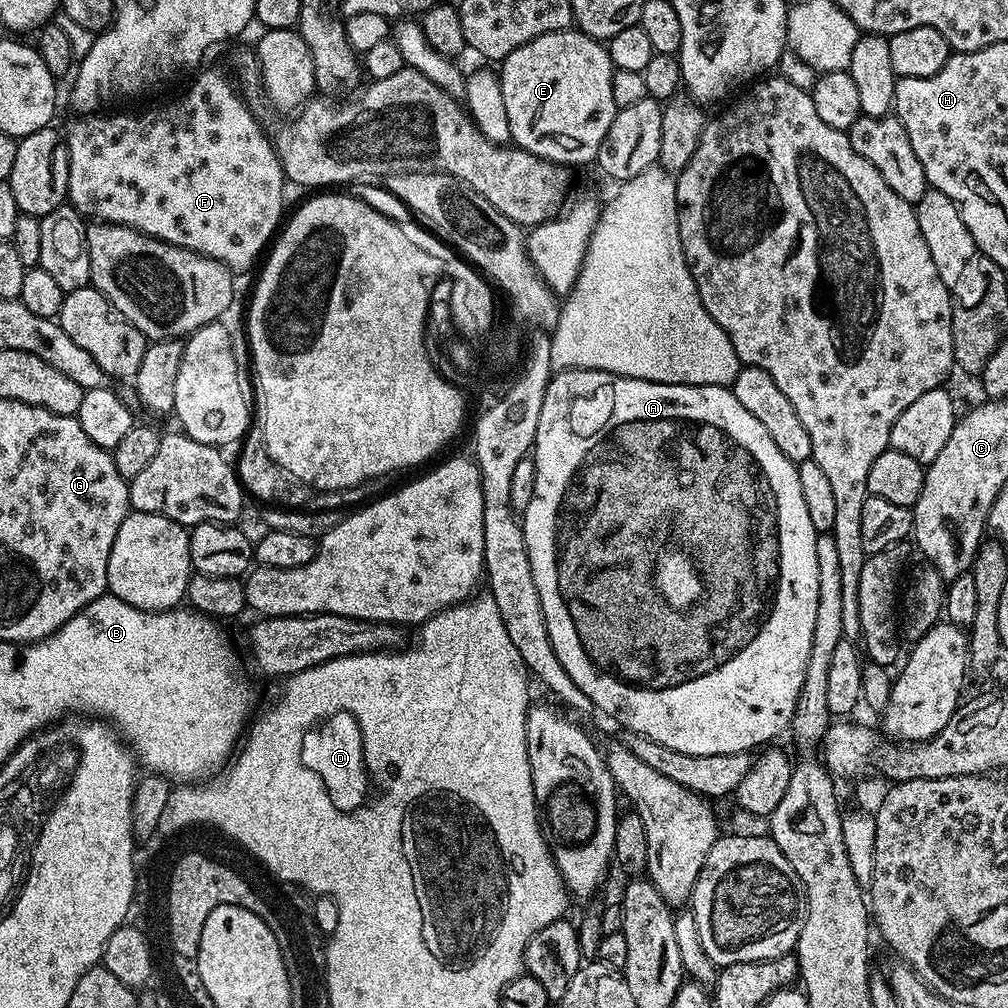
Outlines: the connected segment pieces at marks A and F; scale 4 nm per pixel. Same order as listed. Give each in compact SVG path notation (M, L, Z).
M566 368L566 369L563 369L563 370L560 370L560 371L557 371L557 372L556 372L556 373L555 373L555 375L553 375L553 377L552 377L552 379L551 379L551 380L549 380L549 381L548 381L548 385L547 385L547 386L546 386L546 394L545 394L545 395L544 395L544 397L543 397L543 398L542 398L542 410L541 410L541 411L540 411L540 413L539 413L539 414L538 414L538 430L537 430L537 431L536 431L536 442L535 442L535 445L534 445L534 459L535 459L535 461L536 461L536 481L535 481L535 482L534 482L534 498L530 498L530 506L526 506L526 510L525 510L525 511L524 511L524 512L523 512L523 514L522 514L522 523L523 523L523 528L524 528L524 536L525 536L525 546L526 546L526 550L527 550L527 551L528 551L528 554L529 554L529 562L530 562L530 568L531 568L531 570L532 570L532 571L533 571L533 576L534 576L534 584L535 584L535 585L536 585L536 586L537 586L537 590L538 590L538 594L539 594L539 595L540 595L540 598L541 598L541 606L542 606L542 612L543 612L543 613L544 613L544 614L545 614L545 622L546 622L546 630L547 630L547 631L548 631L548 632L549 632L549 640L550 640L550 642L551 642L551 643L552 643L552 646L553 646L553 648L554 648L554 652L555 652L555 654L557 654L557 656L558 656L558 662L562 662L562 666L566 666L566 674L570 674L570 678L574 678L574 682L578 682L578 690L582 690L582 694L586 694L586 698L590 698L590 702L591 702L591 703L592 703L592 706L593 706L593 709L596 709L596 710L599 710L599 708L601 708L601 710L602 710L602 711L604 711L604 712L605 712L605 714L606 714L606 715L608 715L608 716L613 716L613 718L614 718L614 719L616 719L616 720L617 720L617 722L618 722L618 723L620 723L620 724L621 724L621 726L622 726L622 727L621 727L621 729L624 729L624 730L627 730L627 731L629 731L629 732L637 732L637 734L639 734L639 736L645 736L645 737L646 737L646 738L650 738L650 739L651 739L651 740L653 740L653 741L654 741L654 742L662 742L662 746L670 746L670 750L682 750L682 754L734 754L734 753L735 753L735 752L752 752L752 751L753 751L753 750L756 750L756 747L758 747L758 746L759 746L759 744L764 744L764 745L763 745L763 746L768 746L768 745L771 745L771 744L772 744L772 743L773 743L773 741L775 741L775 740L772 740L772 739L774 739L774 738L775 738L775 736L780 736L780 735L782 735L782 734L783 734L783 732L784 732L784 735L785 735L785 733L787 733L787 732L788 732L788 731L789 731L789 729L791 729L791 726L792 726L792 719L793 719L793 718L794 718L794 714L795 714L795 713L796 713L796 703L797 703L797 702L798 702L798 698L799 698L799 697L800 697L800 691L801 691L801 690L802 690L802 680L803 680L803 679L804 679L804 678L806 678L806 662L810 662L810 644L811 644L811 642L812 642L812 639L813 639L813 638L814 638L814 618L815 618L815 617L816 617L816 616L817 616L817 615L818 615L818 554L817 554L817 553L816 553L816 538L817 538L817 535L818 535L818 533L817 533L817 532L816 532L816 531L815 531L815 530L814 530L814 525L813 525L813 524L811 524L811 522L810 522L810 513L808 513L808 511L806 511L806 502L805 502L805 501L804 501L804 500L803 500L803 498L802 498L802 485L801 485L801 484L799 484L799 482L798 482L798 467L797 467L797 465L795 465L795 464L793 464L793 462L792 462L792 460L791 460L791 459L790 459L790 458L786 458L786 454L782 454L782 450L778 450L778 446L774 446L774 438L770 438L770 433L769 433L769 432L767 432L767 430L766 430L766 426L762 426L762 422L758 422L758 418L754 418L754 414L750 414L750 410L746 410L746 406L742 406L742 402L738 402L738 398L736 398L736 397L735 397L735 396L734 396L734 394L733 394L733 393L732 393L732 389L731 389L731 387L728 387L728 386L725 386L725 385L722 385L722 384L655 384L655 383L654 383L654 381L652 381L652 380L639 380L639 379L638 379L638 378L630 378L630 377L629 377L629 376L616 376L616 375L615 375L615 374L614 374L614 373L612 373L612 372L599 372L599 371L598 371L598 370L590 370L590 369L589 369L589 368Z
M206 68L197 71L191 77L191 80L193 79L192 85L177 100L172 100L169 104L160 104L157 108L146 109L145 112L116 112L113 116L80 114L75 117L77 120L70 121L68 132L66 131L68 165L70 166L67 203L80 211L80 215L85 218L106 224L121 224L127 228L145 232L146 235L156 236L167 244L173 244L186 250L194 250L198 254L214 258L225 264L233 273L239 274L239 272L246 271L256 259L258 259L257 261L261 259L262 253L269 247L270 241L277 235L278 229L281 227L282 217L285 215L284 187L286 177L284 168L280 164L280 155L276 152L273 141L260 129L255 114L248 109L251 108L249 101L244 99L230 76L230 81L228 81L228 76L222 69Z

